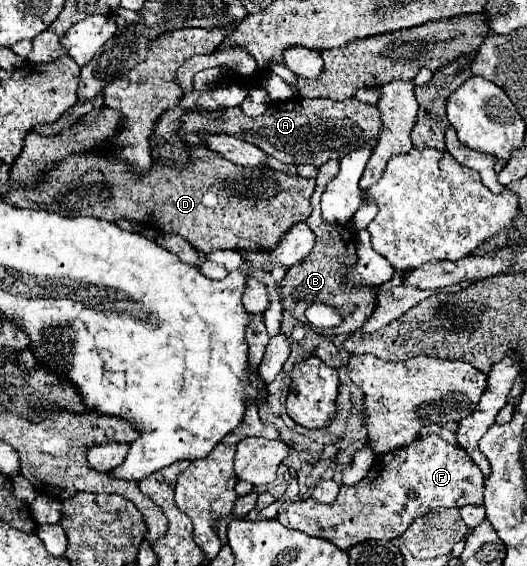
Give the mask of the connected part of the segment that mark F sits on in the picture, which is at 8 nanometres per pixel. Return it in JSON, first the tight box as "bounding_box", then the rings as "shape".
{"bounding_box":[278,434,484,550],"shape":[[[426,434],[418,436],[412,444],[402,446],[398,450],[392,450],[388,454],[380,454],[374,466],[370,468],[368,476],[362,478],[354,486],[342,486],[338,498],[332,504],[320,504],[314,498],[308,500],[298,500],[288,504],[284,510],[278,512],[278,520],[292,530],[306,532],[308,536],[324,538],[338,546],[340,550],[348,550],[358,542],[364,540],[392,540],[402,536],[408,526],[428,514],[434,508],[462,508],[466,504],[482,504],[484,500],[484,478],[478,466],[466,458],[466,452],[462,452],[460,446],[454,446],[440,438],[438,434]]]}

